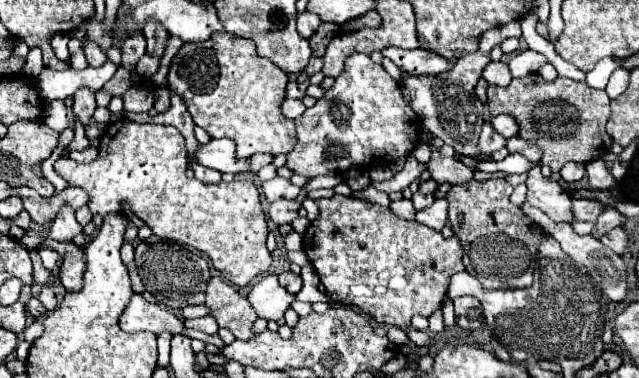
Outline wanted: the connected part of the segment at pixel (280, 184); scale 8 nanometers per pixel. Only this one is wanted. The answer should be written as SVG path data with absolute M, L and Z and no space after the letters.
M275 176L275 178L269 180L269 182L263 182L263 194L265 194L267 202L275 202L275 200L279 200L279 198L293 200L293 198L297 198L299 192L301 192L301 188L293 186L289 180L279 178L279 176Z

